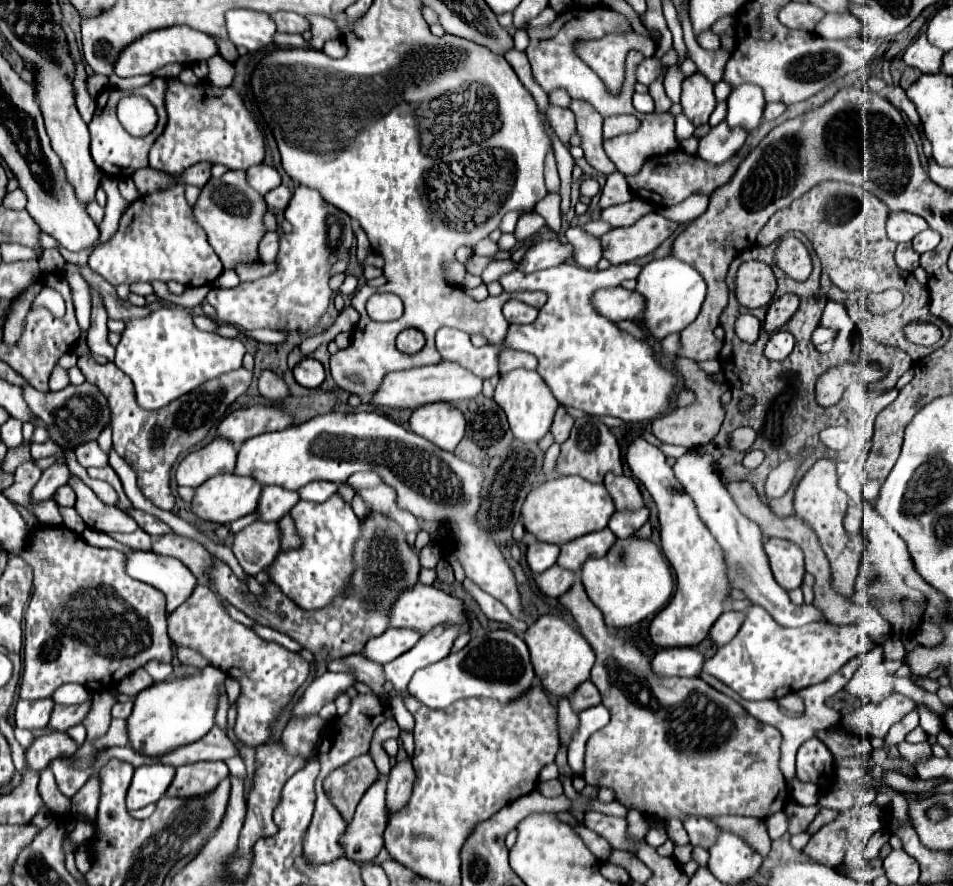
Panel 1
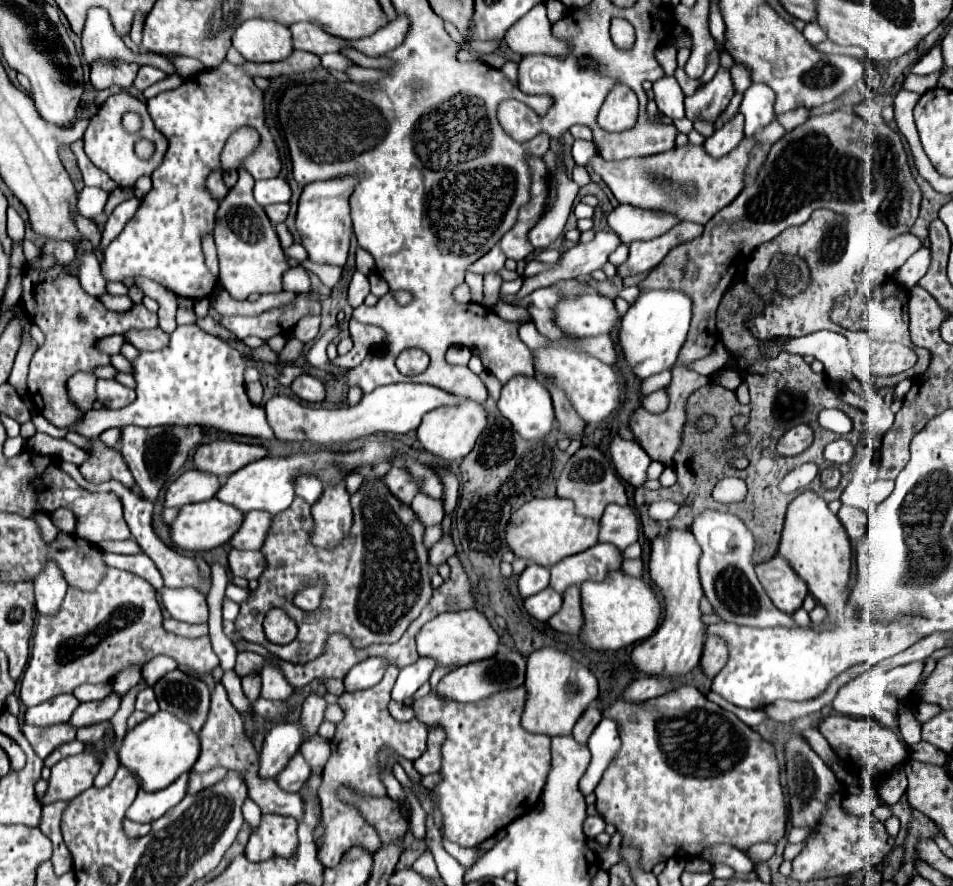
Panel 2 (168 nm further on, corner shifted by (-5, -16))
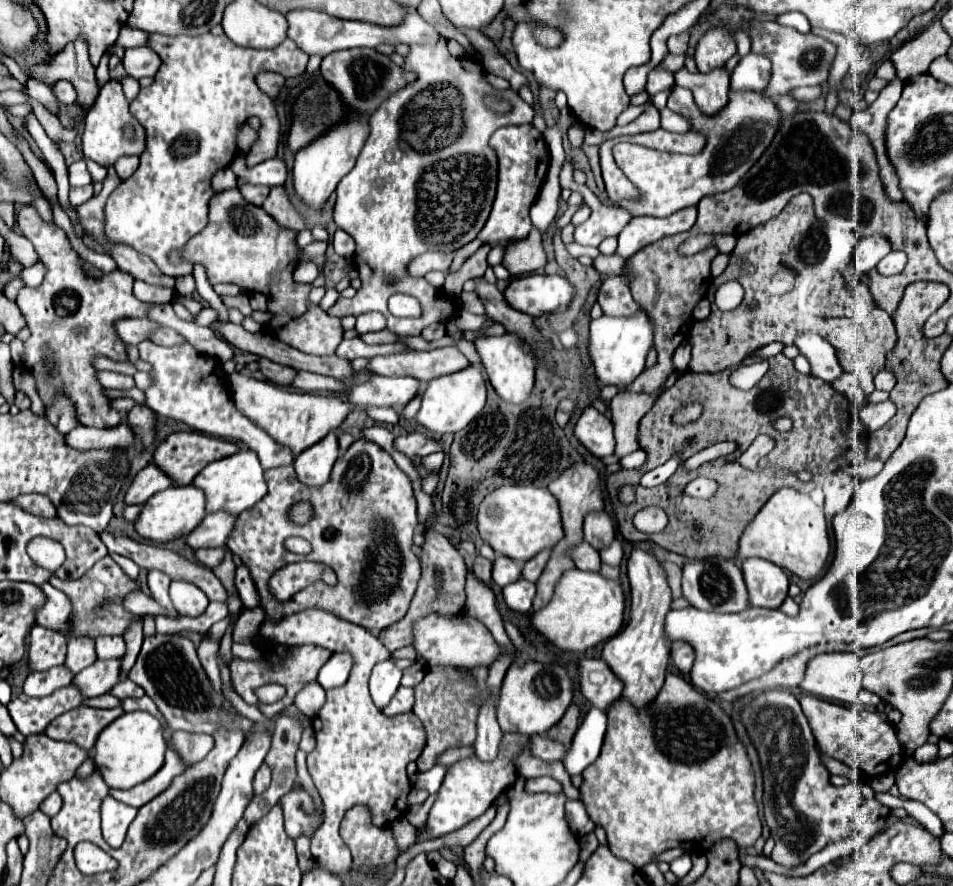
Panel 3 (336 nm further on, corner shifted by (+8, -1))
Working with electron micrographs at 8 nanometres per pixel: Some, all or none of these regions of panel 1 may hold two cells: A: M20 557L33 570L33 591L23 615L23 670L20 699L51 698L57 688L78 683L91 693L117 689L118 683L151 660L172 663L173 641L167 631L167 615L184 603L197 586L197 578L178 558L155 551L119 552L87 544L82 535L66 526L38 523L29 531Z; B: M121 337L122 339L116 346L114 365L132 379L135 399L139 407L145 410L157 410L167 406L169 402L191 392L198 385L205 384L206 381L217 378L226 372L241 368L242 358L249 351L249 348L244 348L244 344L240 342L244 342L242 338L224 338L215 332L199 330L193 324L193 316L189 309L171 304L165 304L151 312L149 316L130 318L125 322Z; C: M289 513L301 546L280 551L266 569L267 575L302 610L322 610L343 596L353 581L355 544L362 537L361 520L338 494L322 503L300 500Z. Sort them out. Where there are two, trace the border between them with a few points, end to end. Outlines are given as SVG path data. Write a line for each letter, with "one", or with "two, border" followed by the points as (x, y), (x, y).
A: two, border (125, 553), (124, 570), (132, 577), (152, 585), (162, 594), (167, 614)
B: one
C: one

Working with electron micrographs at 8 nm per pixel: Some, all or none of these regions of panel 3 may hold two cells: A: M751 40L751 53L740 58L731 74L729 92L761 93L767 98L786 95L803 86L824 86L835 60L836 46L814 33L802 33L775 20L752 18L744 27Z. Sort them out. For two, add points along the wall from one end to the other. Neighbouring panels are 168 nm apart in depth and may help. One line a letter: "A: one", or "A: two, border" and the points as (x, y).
A: two, border (751, 53), (762, 54), (770, 62), (770, 78), (763, 91)

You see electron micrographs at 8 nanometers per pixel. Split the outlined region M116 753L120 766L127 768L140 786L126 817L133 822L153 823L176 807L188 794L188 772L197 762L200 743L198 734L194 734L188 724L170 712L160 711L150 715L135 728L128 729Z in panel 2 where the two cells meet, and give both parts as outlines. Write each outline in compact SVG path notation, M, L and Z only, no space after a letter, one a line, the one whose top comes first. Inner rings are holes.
M160 711L128 729L116 753L120 766L136 777L140 789L153 793L170 786L181 774L190 772L199 757L200 743L198 734L194 734L188 724L170 712Z
M184 773L163 790L149 793L139 789L137 797L127 810L126 817L133 822L153 823L183 800L188 794L187 785L188 773Z

